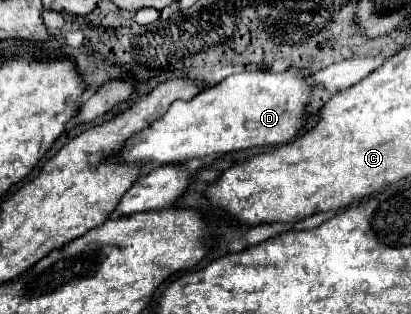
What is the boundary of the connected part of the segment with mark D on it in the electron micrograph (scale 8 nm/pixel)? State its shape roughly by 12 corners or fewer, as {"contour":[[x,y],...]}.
{"contour":[[300,70],[232,74],[124,146],[154,166],[290,142]]}

